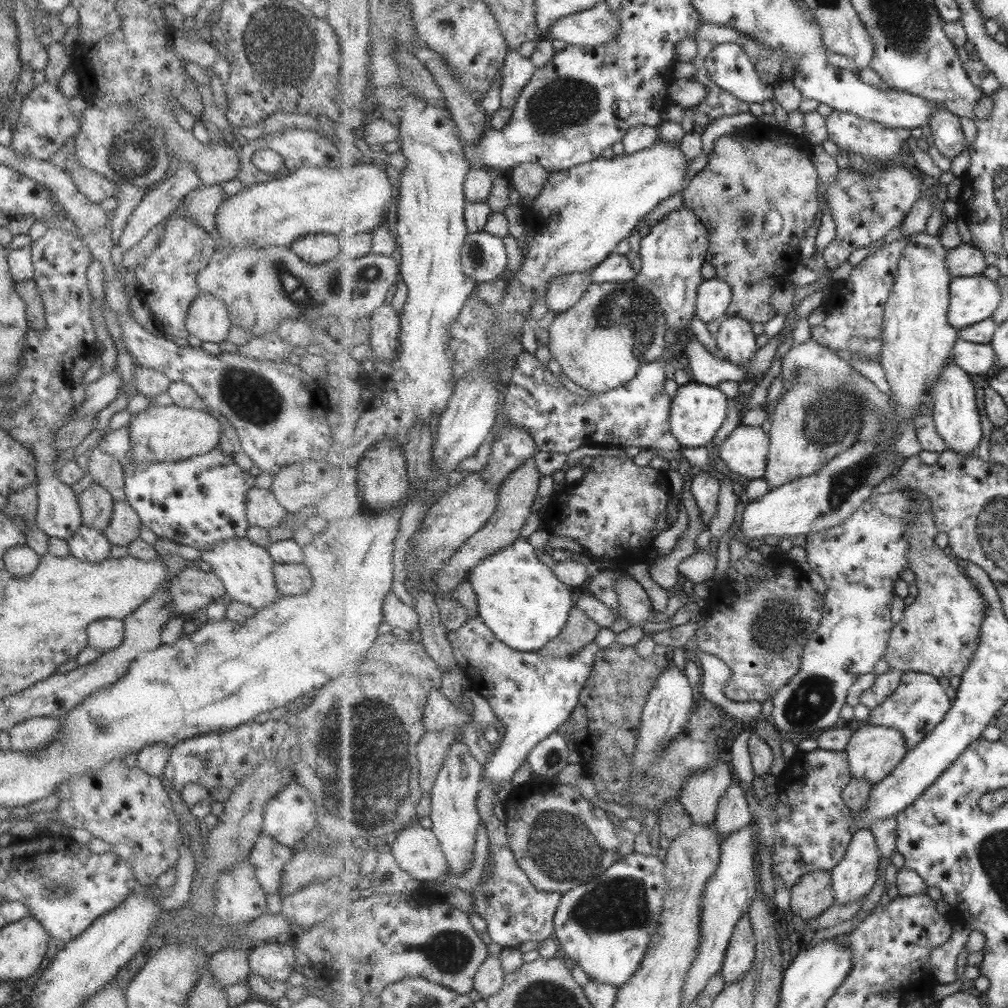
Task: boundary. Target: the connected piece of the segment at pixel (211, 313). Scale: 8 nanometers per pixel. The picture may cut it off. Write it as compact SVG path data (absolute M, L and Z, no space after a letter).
M199 294L189 305L185 330L203 342L223 342L231 327L225 302L210 294Z

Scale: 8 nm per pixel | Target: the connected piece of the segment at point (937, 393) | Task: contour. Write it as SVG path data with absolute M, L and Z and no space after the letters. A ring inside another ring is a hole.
M955 360L947 364L937 382L933 382L933 388L929 390L933 400L933 416L936 427L941 438L947 442L947 446L961 456L972 456L977 450L977 446L983 440L983 428L981 428L981 414L977 410L977 400L975 400L975 384L971 382L969 373L965 372Z

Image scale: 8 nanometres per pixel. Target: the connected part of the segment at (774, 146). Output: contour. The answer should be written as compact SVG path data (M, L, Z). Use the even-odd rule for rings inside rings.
M746 131L733 133L732 135L727 135L719 138L715 142L715 148L713 148L713 154L709 156L709 161L707 162L706 167L696 174L690 183L686 186L686 189L682 193L683 203L687 208L693 208L693 212L697 213L697 216L700 216L701 220L704 222L704 225L709 229L709 250L708 250L708 261L715 265L715 270L717 271L717 278L723 280L732 285L733 290L733 300L732 306L729 307L728 316L743 316L744 320L747 320L749 323L762 323L763 325L769 320L773 320L775 315L778 314L777 310L771 306L771 295L773 295L773 289L775 286L791 280L791 276L794 274L796 268L799 264L803 263L802 252L800 249L801 241L806 237L807 228L813 224L815 216L819 214L819 188L820 177L817 173L817 168L813 164L814 150L811 150L811 146L807 142L803 142L803 136L797 136L789 134L779 134L773 142L771 140L765 140L765 144L759 144L759 150L761 154L743 154L743 140L745 142L755 142L753 136L750 136ZM769 210L777 210L782 217L782 227L778 234L769 234L765 231L765 220L767 220L767 212Z

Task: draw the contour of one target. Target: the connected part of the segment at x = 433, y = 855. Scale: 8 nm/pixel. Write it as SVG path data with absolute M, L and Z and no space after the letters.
M417 823L397 834L391 851L399 866L418 881L434 880L437 882L449 872L449 862L447 862L447 856L445 856L439 838L432 829L422 828Z

